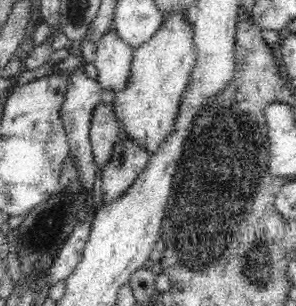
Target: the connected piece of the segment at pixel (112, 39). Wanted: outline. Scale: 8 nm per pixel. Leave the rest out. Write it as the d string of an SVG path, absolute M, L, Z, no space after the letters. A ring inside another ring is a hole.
M111 27L95 43L95 64L102 91L120 92L130 77L133 49Z

